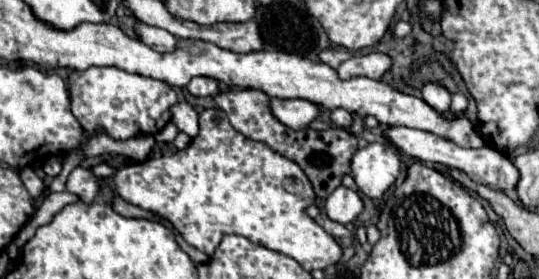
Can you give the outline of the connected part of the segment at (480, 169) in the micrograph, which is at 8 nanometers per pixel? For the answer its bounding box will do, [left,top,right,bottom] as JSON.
[386,127,520,191]

